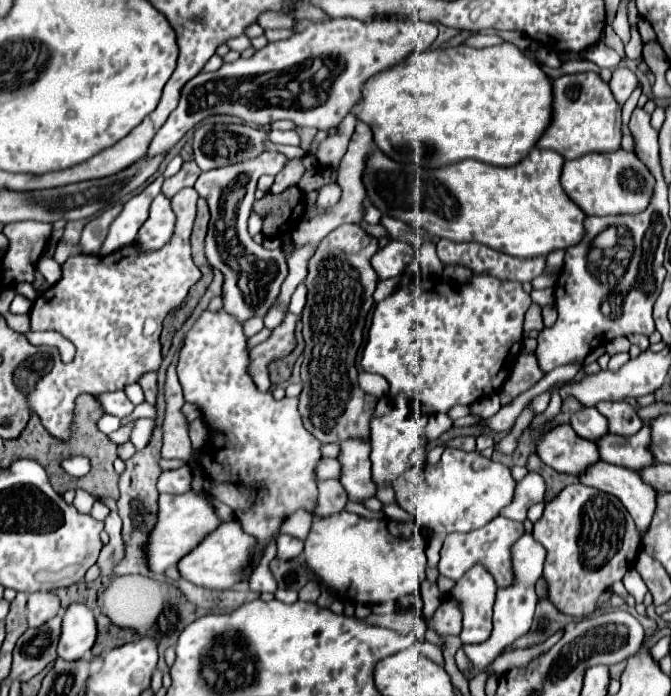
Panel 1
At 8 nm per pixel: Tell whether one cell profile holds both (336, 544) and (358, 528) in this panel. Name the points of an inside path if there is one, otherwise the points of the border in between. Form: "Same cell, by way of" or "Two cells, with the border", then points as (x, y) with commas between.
Same cell, by way of (347, 539)

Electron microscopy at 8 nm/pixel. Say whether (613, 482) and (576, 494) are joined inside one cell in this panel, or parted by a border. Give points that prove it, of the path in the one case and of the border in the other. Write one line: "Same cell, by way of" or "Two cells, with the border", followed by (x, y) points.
Two cells, with the border (578, 482), (617, 497), (633, 519)

